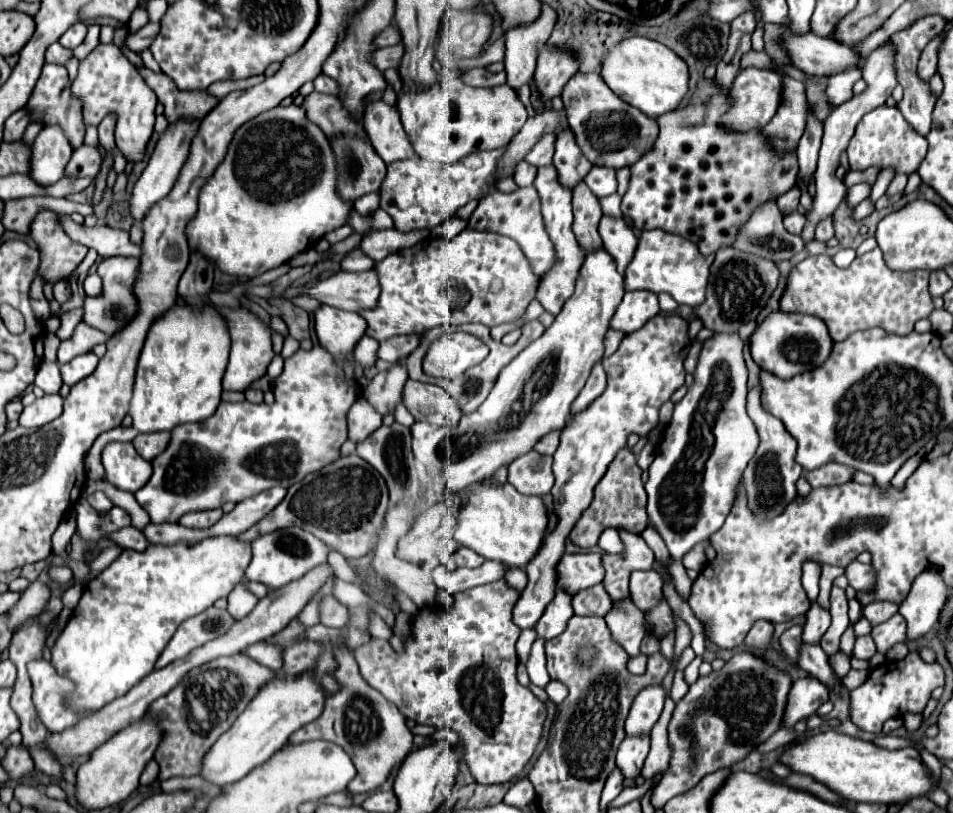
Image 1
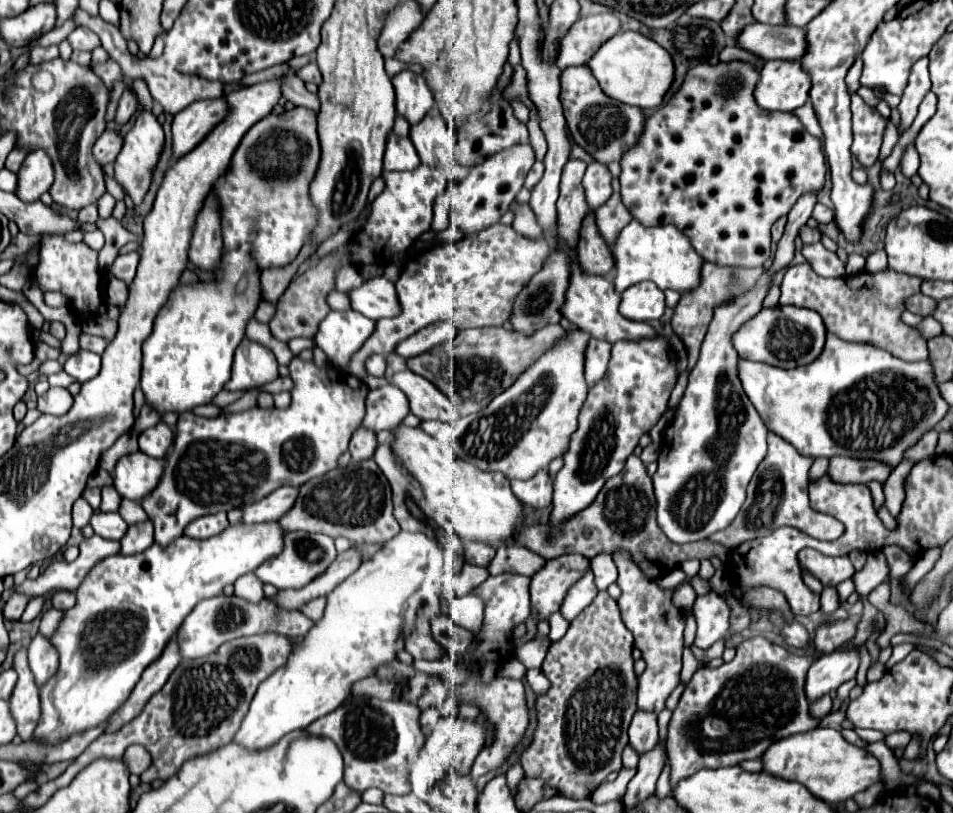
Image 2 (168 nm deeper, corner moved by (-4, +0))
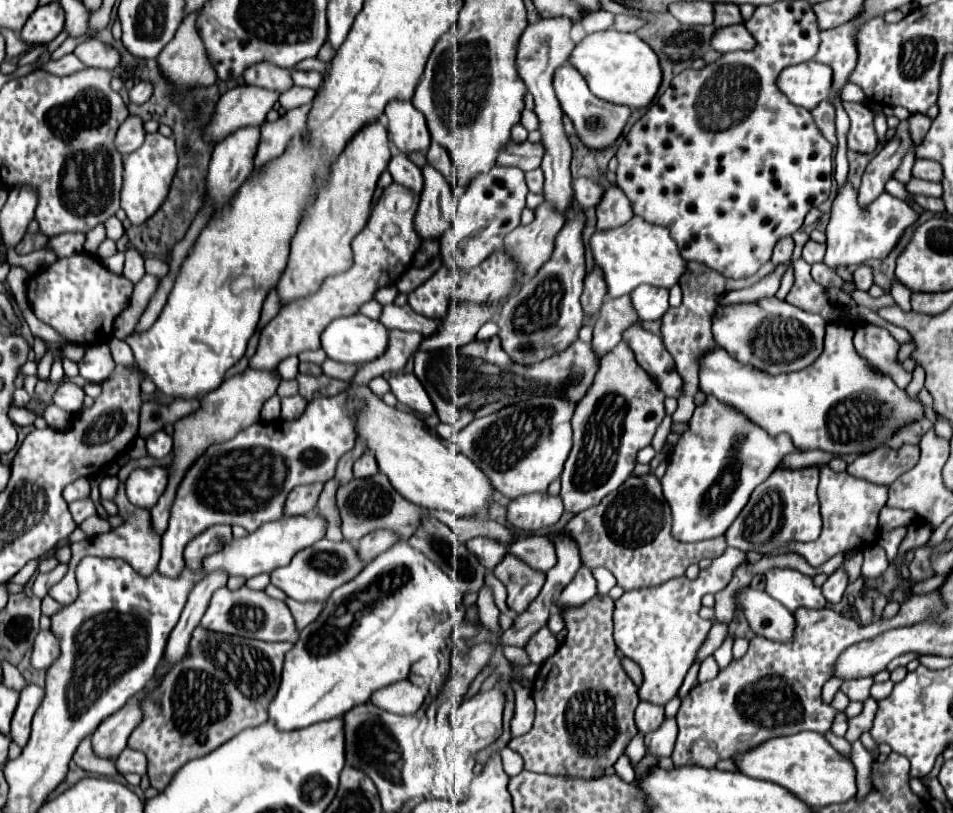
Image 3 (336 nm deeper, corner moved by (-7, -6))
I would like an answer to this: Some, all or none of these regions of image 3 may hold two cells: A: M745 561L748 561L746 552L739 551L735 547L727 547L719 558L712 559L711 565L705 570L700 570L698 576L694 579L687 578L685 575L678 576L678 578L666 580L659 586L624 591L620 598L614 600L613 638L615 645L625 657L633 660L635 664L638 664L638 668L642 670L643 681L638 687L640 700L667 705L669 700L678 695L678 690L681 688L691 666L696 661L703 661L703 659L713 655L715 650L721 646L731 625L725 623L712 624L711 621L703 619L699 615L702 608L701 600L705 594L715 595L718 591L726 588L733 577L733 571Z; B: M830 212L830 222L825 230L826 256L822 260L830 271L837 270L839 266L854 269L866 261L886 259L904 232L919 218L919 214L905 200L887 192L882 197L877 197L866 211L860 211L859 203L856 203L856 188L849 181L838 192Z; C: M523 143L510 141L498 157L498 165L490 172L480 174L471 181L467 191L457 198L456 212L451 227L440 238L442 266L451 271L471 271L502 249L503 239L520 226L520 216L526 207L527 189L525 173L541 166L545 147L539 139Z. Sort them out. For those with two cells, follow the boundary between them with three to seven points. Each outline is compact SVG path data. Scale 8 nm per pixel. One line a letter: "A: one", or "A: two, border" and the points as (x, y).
A: two, border (713, 624), (706, 635), (705, 641), (698, 649), (696, 660)
B: one
C: two, border (498, 165), (517, 167), (524, 173)

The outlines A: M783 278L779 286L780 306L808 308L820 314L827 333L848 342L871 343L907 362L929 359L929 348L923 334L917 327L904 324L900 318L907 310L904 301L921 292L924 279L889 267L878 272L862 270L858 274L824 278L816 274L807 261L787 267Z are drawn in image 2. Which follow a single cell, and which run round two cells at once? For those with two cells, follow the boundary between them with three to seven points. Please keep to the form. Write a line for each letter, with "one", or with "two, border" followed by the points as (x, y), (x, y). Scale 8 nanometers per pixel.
A: one

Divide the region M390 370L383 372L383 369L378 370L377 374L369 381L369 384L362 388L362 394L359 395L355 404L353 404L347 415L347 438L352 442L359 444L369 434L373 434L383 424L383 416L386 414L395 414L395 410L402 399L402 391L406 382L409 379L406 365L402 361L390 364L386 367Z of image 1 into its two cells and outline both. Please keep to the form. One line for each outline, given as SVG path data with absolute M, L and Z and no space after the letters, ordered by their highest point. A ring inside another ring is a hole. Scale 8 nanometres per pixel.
M402 361L390 364L386 368L390 370L378 370L369 384L362 388L362 395L381 416L395 414L402 399L404 386L409 379L406 365Z
M362 394L359 395L355 404L353 404L347 415L347 438L352 442L359 444L369 434L373 434L383 424L383 416L374 410L371 403Z

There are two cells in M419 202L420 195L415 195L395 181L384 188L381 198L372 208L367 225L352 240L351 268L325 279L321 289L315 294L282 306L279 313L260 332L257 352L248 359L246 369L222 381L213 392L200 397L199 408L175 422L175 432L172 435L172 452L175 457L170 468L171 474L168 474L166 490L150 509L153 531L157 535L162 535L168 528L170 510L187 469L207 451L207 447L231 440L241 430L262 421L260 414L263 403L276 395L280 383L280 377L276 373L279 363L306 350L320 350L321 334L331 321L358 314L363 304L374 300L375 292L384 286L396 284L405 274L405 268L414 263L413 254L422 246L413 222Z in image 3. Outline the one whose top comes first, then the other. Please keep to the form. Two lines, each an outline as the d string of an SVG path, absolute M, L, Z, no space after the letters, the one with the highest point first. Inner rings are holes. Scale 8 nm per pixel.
M395 181L384 188L381 198L372 208L367 225L352 240L351 268L325 279L315 294L282 306L260 332L257 352L248 359L247 367L274 370L285 358L298 356L306 350L320 350L321 334L331 321L358 314L363 304L374 300L375 292L384 286L396 284L405 274L405 268L414 263L413 254L422 246L413 222L419 202L420 195L415 195Z
M246 367L240 374L222 381L220 386L209 392L208 395L200 397L200 405L197 410L180 418L175 422L173 440L173 463L168 474L168 484L159 501L150 509L153 531L157 535L162 535L168 528L170 510L176 498L176 492L183 481L187 469L195 463L197 458L207 451L207 447L212 444L221 444L226 440L234 438L238 432L262 421L260 414L263 403L273 395L276 395L280 383L280 377L274 370L251 369Z

